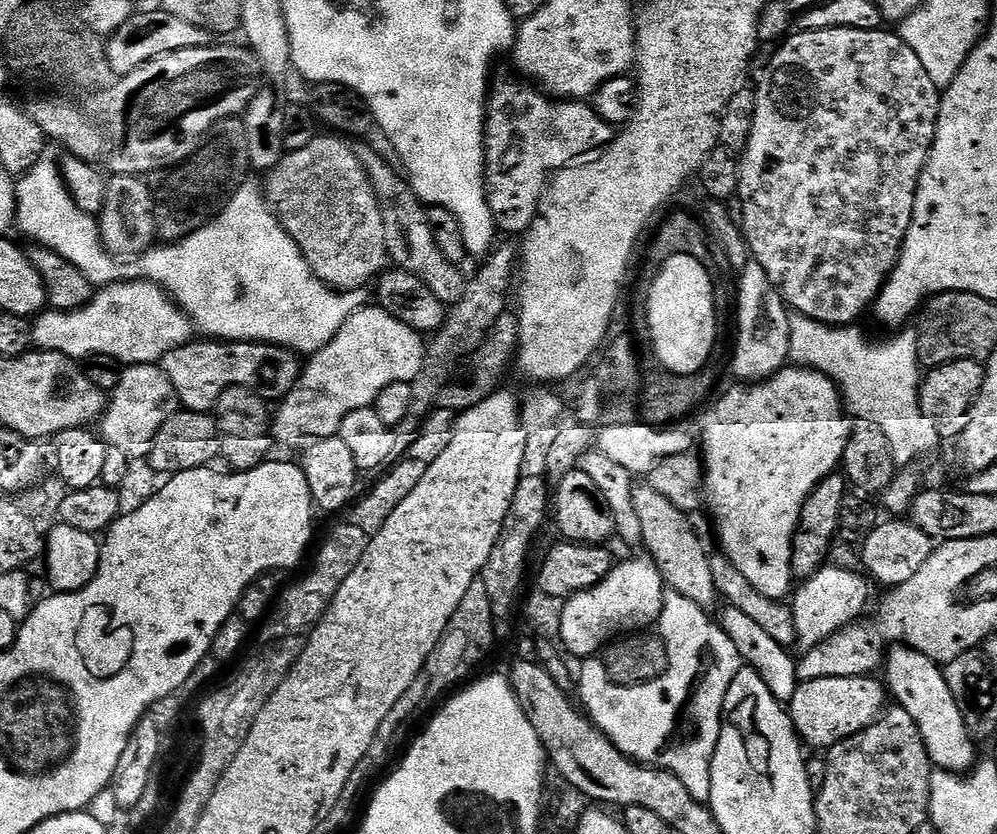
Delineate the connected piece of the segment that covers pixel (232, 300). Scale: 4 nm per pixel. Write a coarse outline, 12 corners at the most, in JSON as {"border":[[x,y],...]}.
{"border":[[60,165],[15,227],[94,286],[139,277],[205,337],[297,354],[369,303],[312,275],[245,179],[204,227],[121,262]]}

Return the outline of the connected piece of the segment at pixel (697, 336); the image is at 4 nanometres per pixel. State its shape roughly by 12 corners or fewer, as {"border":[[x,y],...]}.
{"border":[[659,265],[648,332],[659,367],[693,376],[713,359],[713,273]]}

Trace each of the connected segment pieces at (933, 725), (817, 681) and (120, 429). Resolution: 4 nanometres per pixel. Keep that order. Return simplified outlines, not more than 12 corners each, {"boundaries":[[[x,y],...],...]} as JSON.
{"boundaries":[[[908,645],[887,687],[918,722],[933,765],[967,773],[977,741],[944,668]],[[875,675],[814,678],[790,701],[809,749],[831,750],[886,711]],[[133,364],[107,397],[107,447],[147,449],[177,411],[163,367]]]}

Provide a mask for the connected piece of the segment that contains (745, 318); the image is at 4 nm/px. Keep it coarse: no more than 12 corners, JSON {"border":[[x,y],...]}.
{"border":[[760,264],[739,276],[740,379],[789,363],[790,312]]}

